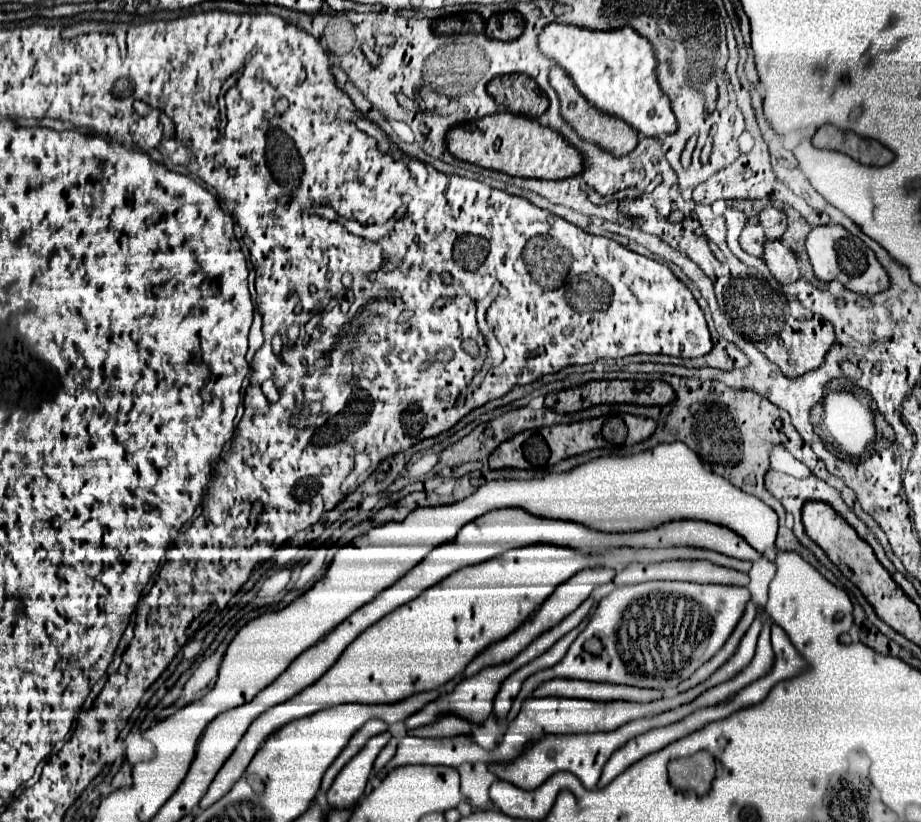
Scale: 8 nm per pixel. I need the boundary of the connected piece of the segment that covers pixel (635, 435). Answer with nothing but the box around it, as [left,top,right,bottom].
[626,414,656,446]

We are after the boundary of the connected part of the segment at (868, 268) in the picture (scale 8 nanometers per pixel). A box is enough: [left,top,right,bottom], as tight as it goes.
[806,222,888,294]

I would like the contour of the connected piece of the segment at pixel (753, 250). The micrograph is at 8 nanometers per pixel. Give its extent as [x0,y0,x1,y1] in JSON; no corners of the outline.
[740,224,766,258]

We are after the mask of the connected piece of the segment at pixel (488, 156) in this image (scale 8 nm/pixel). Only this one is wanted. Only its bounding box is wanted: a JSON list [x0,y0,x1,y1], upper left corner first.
[446,112,582,180]

